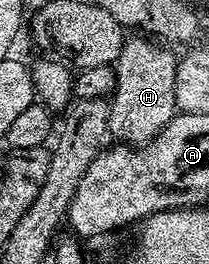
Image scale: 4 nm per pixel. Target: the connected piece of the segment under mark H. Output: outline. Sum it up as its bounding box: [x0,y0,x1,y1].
[109,38,179,145]

